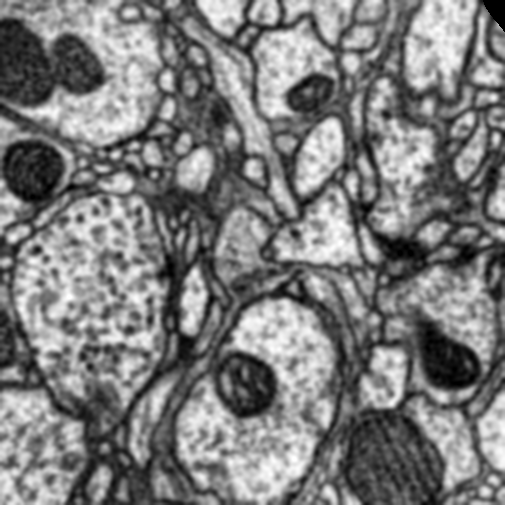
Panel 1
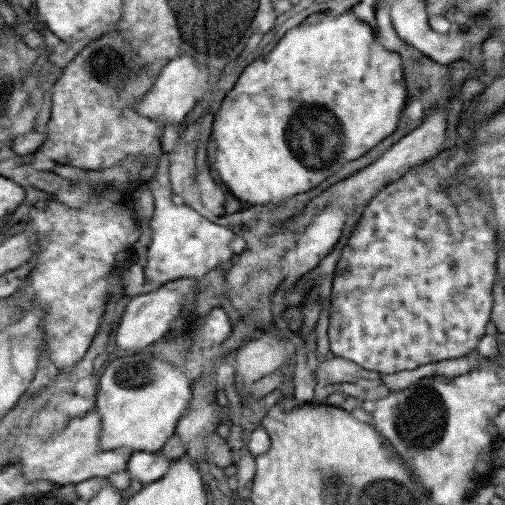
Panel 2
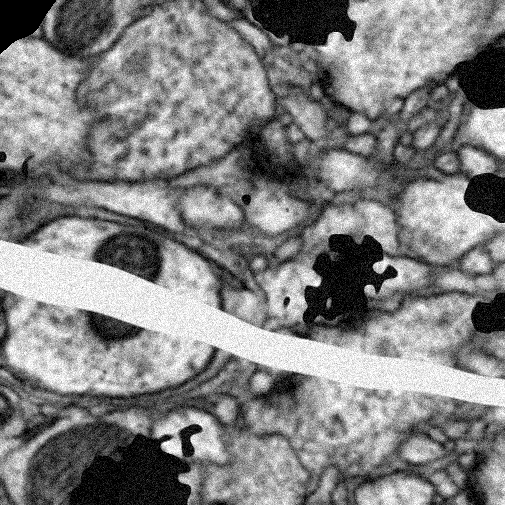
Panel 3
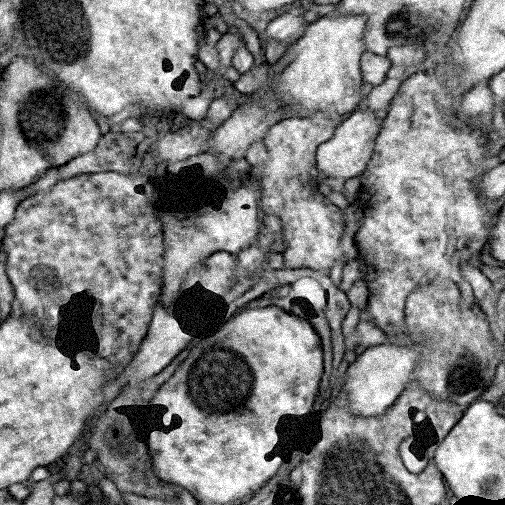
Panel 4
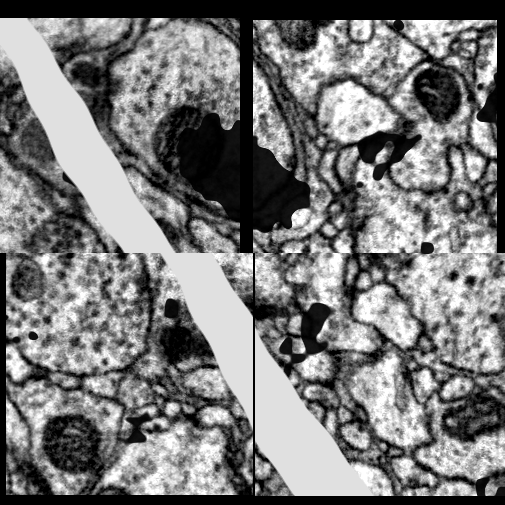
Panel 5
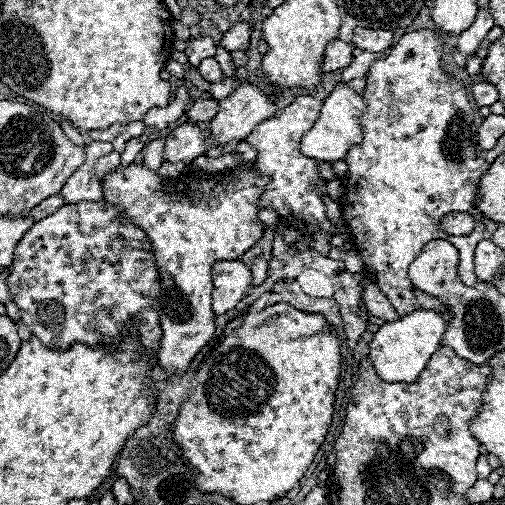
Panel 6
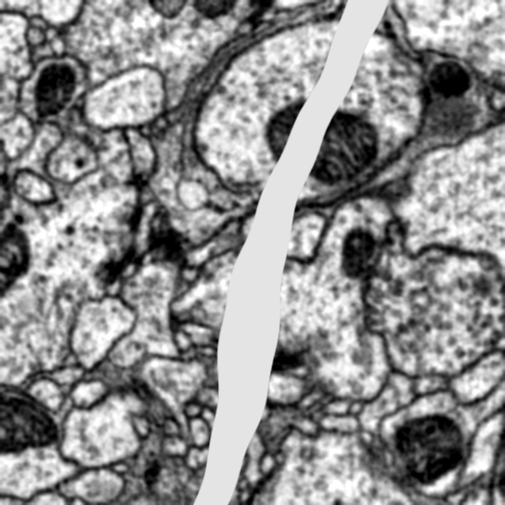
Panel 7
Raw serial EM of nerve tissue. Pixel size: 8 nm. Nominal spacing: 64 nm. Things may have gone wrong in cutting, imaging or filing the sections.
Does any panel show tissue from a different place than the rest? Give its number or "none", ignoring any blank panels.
none

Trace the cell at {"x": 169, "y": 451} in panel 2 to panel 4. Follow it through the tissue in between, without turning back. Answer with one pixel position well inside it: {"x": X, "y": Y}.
{"x": 273, "y": 50}

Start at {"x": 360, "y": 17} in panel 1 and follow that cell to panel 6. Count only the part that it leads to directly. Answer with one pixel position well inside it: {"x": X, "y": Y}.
{"x": 375, "y": 39}

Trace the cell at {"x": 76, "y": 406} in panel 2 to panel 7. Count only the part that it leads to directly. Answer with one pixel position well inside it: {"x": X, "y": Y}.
{"x": 85, "y": 394}

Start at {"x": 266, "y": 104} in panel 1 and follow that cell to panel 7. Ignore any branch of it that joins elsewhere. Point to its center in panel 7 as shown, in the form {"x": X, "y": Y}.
{"x": 95, "y": 437}

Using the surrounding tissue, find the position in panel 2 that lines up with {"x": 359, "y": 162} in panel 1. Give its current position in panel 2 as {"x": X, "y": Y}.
{"x": 119, "y": 292}

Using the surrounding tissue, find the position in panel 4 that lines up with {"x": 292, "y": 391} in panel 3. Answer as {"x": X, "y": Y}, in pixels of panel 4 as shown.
{"x": 378, "y": 268}

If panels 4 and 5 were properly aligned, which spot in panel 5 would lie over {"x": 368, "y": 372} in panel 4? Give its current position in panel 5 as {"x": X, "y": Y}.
{"x": 336, "y": 118}

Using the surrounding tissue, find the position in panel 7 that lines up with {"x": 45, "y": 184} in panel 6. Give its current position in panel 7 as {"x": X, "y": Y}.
{"x": 430, "y": 406}

